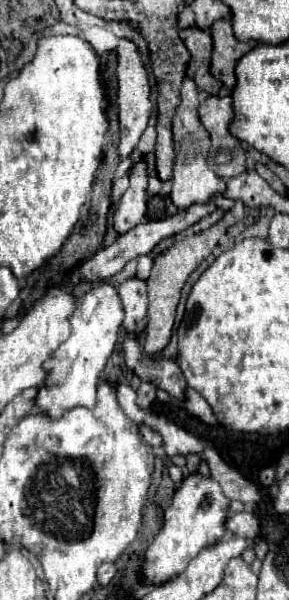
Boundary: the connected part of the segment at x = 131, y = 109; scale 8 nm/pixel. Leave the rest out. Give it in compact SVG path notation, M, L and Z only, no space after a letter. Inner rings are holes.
M120 39L118 49L116 49L116 57L118 57L118 69L116 69L116 77L118 77L118 119L120 119L118 155L120 155L120 159L124 159L138 145L138 141L140 141L146 125L148 125L148 119L150 119L150 85L148 85L148 75L144 71L144 65L140 61L138 49L132 41Z

